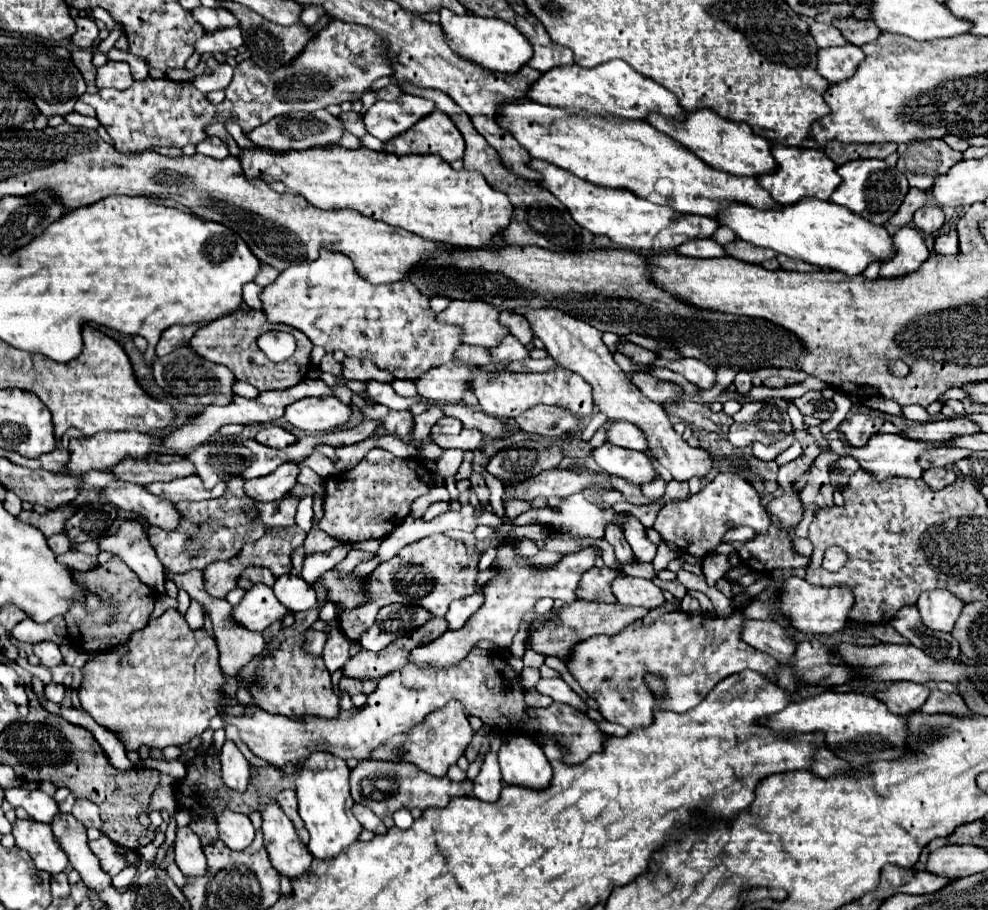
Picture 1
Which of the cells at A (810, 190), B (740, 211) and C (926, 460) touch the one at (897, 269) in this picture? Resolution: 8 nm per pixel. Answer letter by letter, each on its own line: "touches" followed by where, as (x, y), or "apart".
A: apart
B: touches (895, 251)
C: apart

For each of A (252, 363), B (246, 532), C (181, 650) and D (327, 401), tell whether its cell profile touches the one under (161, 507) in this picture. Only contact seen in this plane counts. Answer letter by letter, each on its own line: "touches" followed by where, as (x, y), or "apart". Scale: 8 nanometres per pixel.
A: apart
B: touches (173, 527)
C: apart
D: apart

